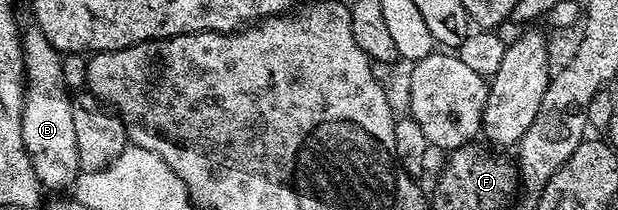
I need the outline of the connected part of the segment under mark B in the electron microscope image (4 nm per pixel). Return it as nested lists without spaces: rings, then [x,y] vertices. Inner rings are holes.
[[[36,27],[21,34],[22,58],[26,68],[26,98],[24,99],[24,111],[22,112],[22,134],[24,135],[24,147],[28,151],[28,159],[32,171],[36,171],[38,181],[43,190],[62,189],[73,186],[80,172],[76,159],[76,131],[72,124],[72,93],[64,83],[64,71],[62,70],[62,58],[57,49],[53,49],[44,39],[44,35]]]

